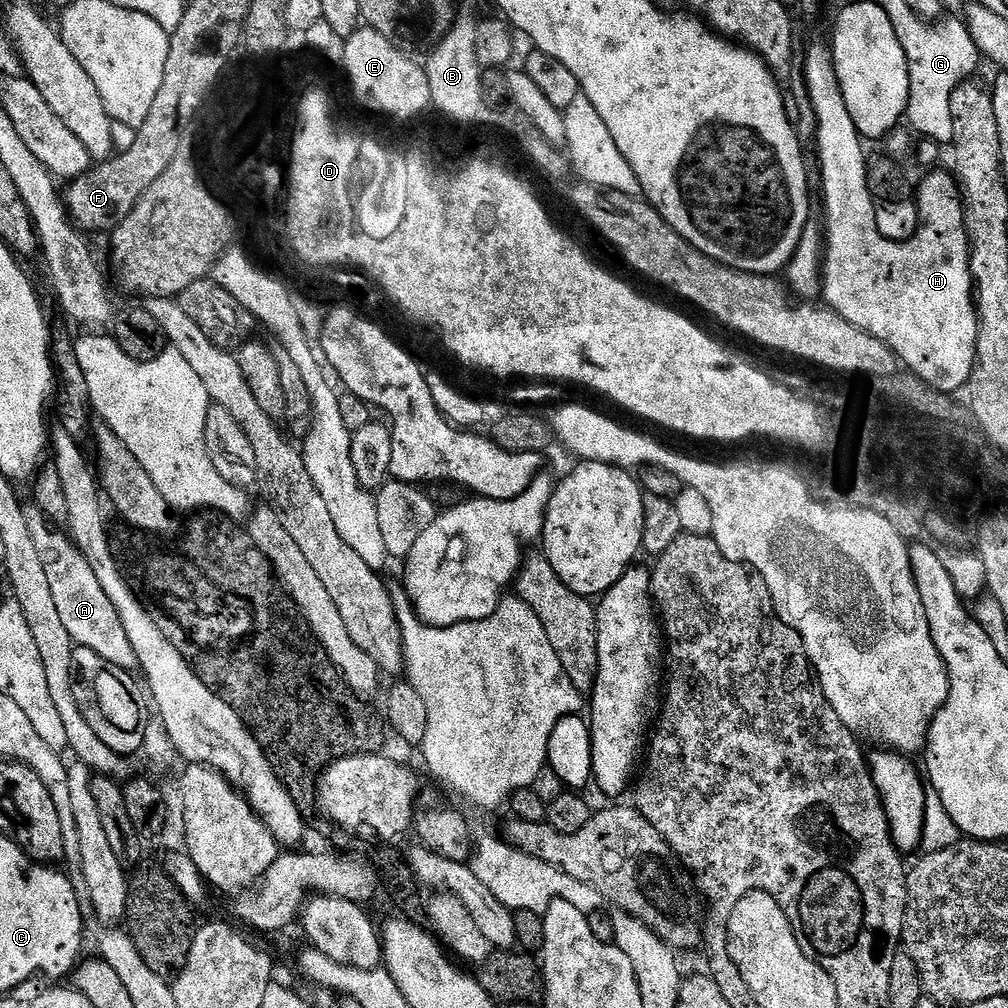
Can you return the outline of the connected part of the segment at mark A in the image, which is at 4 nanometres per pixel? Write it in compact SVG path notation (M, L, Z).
M25 507L24 514L26 526L30 526L34 546L50 581L50 590L54 593L54 603L58 605L58 614L62 617L66 630L70 630L73 645L94 650L94 654L106 658L106 662L119 668L135 669L137 662L134 646L130 646L130 638L126 638L126 630L122 630L122 618L118 618L118 610L114 610L110 598L106 598L106 590L98 586L98 578L94 578L90 562L86 562L75 543L65 533L65 537L60 533L63 531L53 527L40 513L39 508Z

